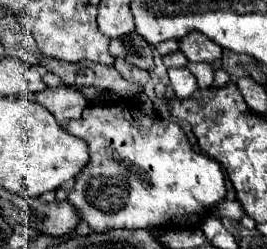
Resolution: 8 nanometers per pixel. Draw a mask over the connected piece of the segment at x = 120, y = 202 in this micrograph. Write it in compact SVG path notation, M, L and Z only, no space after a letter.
M93 102L87 104L83 116L69 120L65 130L89 144L91 160L77 176L75 188L69 192L69 202L77 208L79 216L95 230L107 232L115 228L135 230L135 228L175 228L175 226L195 226L201 222L203 212L207 214L219 200L225 198L225 174L217 160L197 154L179 124L157 118L155 114L145 114L135 102Z

